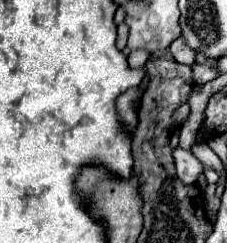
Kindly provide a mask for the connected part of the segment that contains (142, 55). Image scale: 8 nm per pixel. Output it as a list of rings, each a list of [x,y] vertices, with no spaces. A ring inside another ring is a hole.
[[[134,50],[134,52],[130,52],[130,56],[128,56],[130,68],[144,68],[148,58],[150,58],[148,50]]]

